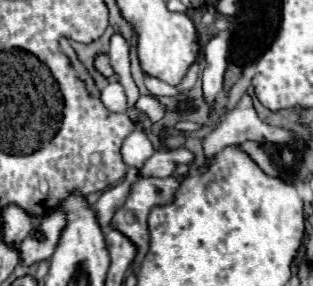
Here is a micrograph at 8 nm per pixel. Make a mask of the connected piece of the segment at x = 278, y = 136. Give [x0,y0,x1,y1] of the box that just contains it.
[202,94,294,166]

